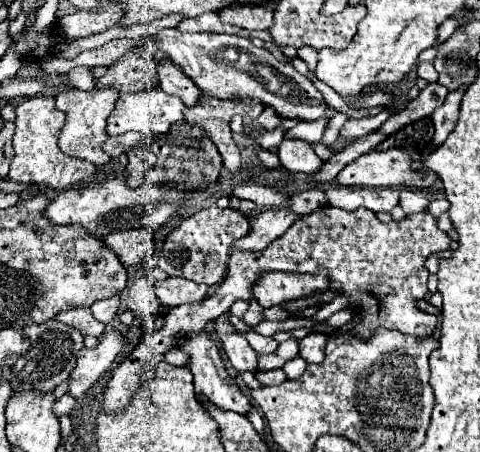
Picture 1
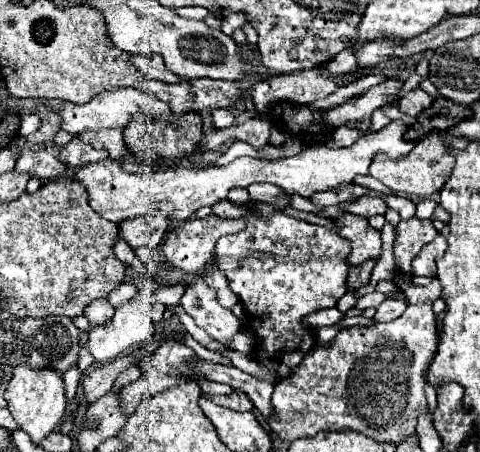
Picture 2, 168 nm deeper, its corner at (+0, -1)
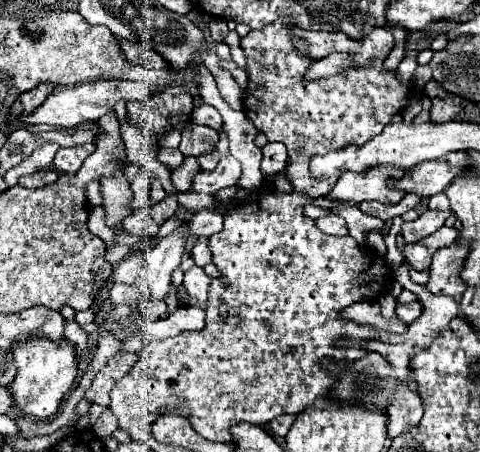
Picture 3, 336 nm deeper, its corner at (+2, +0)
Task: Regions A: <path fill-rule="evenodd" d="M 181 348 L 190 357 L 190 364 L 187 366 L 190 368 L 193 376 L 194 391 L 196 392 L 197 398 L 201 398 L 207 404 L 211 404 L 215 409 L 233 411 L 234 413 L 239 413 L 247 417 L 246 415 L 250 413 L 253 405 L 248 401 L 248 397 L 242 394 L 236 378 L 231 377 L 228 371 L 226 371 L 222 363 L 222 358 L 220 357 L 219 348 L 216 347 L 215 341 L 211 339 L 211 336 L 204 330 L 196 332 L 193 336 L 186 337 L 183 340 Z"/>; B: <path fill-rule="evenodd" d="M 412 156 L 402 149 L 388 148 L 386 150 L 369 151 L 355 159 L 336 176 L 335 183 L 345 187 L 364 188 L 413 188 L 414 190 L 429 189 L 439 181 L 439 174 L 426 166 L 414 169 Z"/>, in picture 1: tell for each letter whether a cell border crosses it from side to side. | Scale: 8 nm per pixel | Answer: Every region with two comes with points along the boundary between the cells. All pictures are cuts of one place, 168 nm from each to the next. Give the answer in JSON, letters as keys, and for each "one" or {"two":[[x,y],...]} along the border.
{"A":"one","B":"one"}

